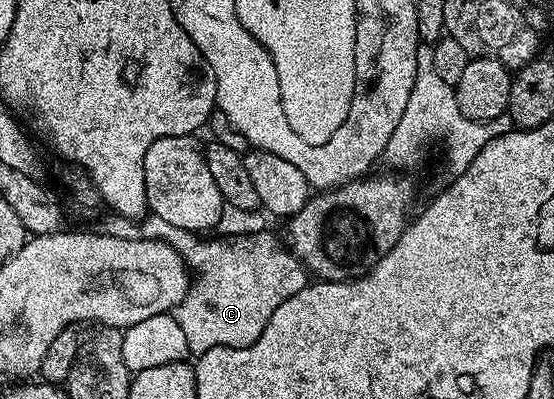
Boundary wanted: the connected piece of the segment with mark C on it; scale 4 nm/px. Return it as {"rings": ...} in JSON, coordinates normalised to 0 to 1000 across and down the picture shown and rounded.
{"rings":[[[426,591],[421,602],[372,596],[361,612],[361,682],[352,684],[350,709],[314,777],[314,789],[336,837],[347,887],[388,872],[442,872],[473,837],[473,827],[480,827],[487,792],[558,709],[558,684],[542,649],[529,642],[518,619],[504,622],[484,591]]]}

